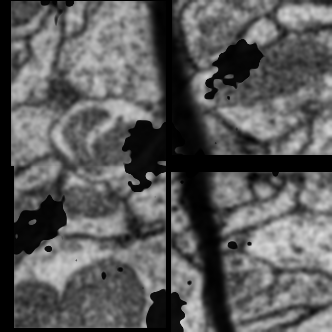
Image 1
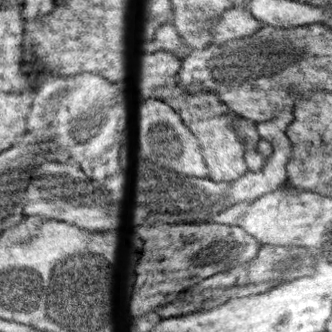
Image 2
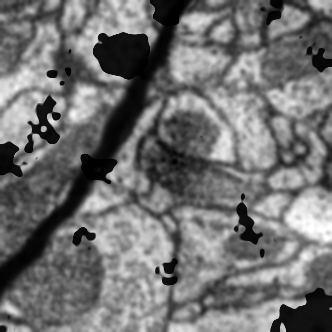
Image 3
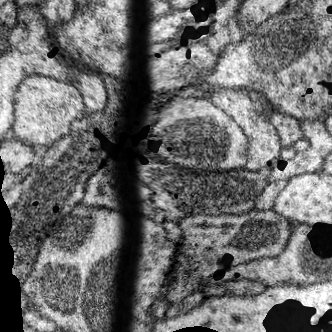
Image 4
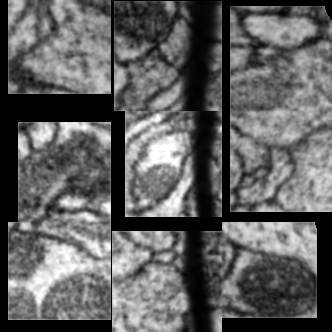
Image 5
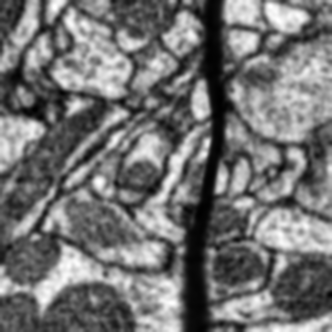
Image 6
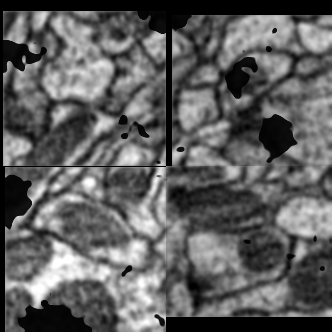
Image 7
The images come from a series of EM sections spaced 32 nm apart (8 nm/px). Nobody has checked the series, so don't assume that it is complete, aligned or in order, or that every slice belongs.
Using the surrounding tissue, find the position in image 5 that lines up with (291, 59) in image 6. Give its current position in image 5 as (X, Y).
(293, 73)

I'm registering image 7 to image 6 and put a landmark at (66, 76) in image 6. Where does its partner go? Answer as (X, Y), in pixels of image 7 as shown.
(53, 84)

